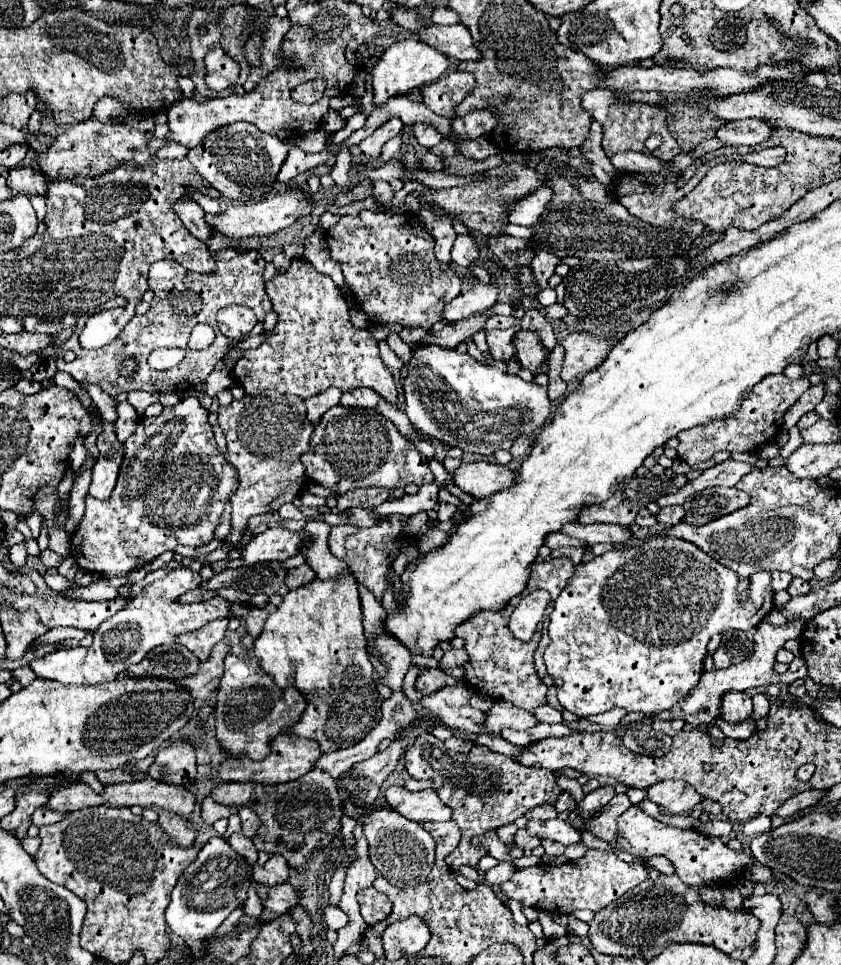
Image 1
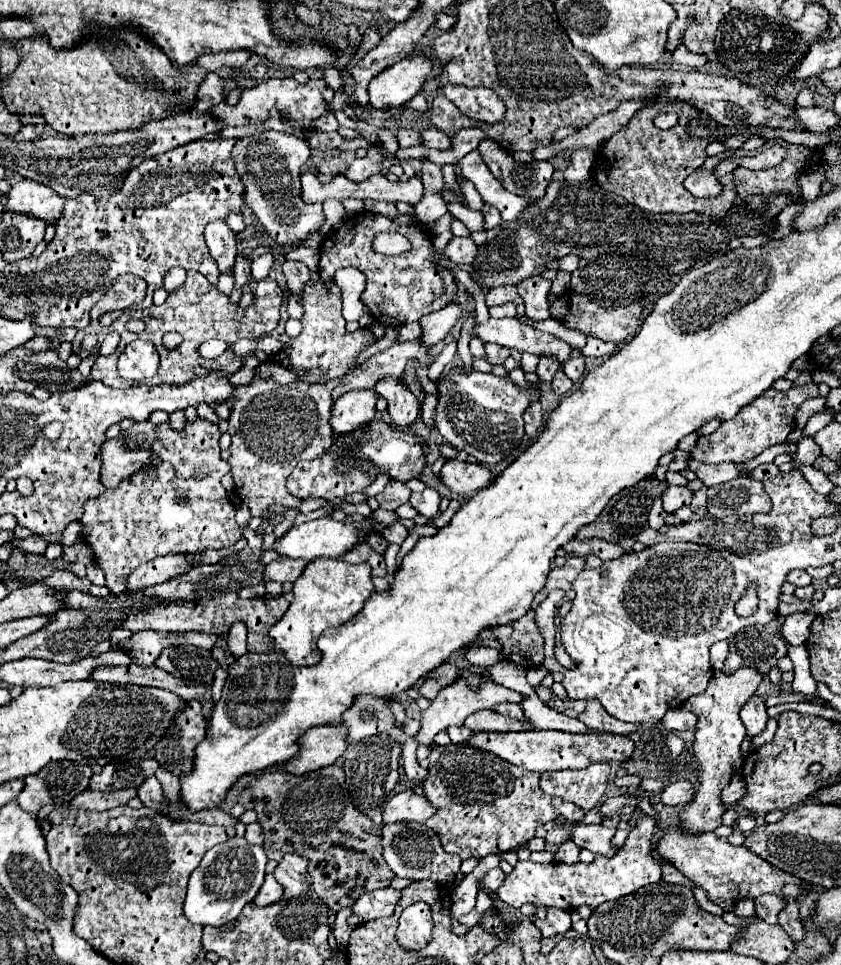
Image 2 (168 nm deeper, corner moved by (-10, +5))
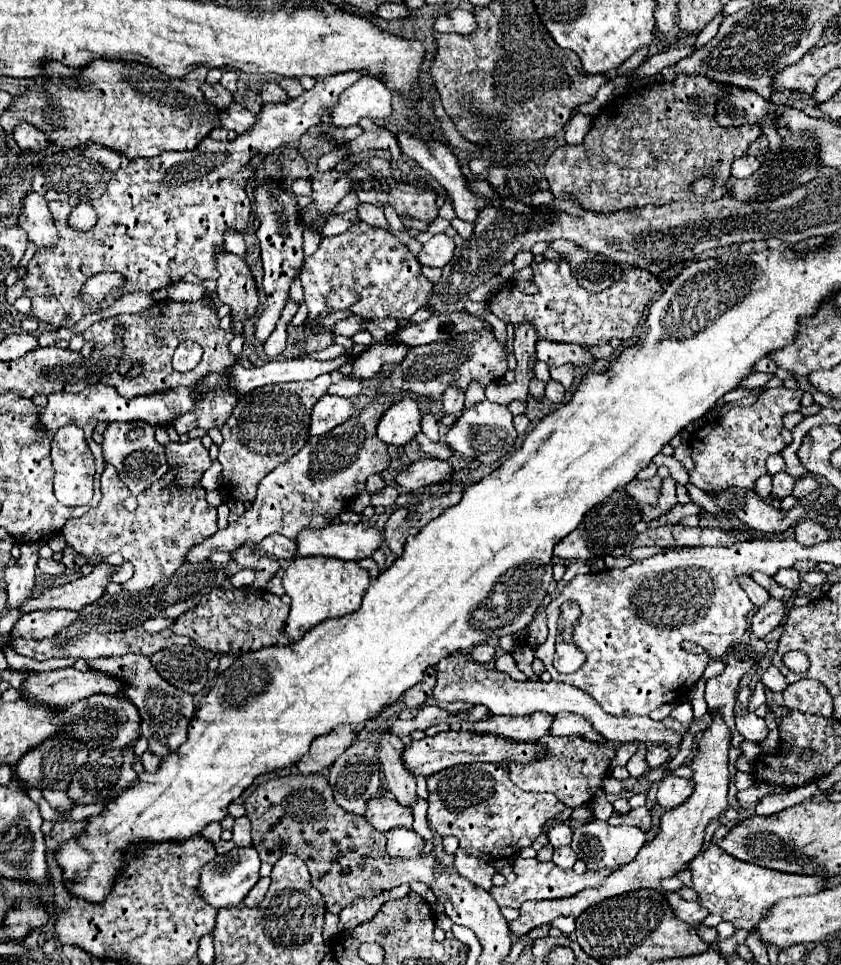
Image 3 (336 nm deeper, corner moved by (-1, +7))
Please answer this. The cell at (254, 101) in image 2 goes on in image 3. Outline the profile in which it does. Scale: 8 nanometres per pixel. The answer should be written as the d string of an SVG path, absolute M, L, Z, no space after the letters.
M261 84L261 98L263 102L281 102L281 100L289 100L287 94L283 92L281 86L277 84Z

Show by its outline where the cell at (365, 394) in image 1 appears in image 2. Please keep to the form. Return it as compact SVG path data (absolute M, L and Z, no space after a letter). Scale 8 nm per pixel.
M352 390L342 394L332 408L332 430L338 434L350 432L376 416L378 394L374 390Z

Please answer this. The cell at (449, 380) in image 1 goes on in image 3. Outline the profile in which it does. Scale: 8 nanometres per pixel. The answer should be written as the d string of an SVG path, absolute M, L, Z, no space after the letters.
M479 402L471 408L465 408L457 424L447 432L445 442L459 452L461 456L469 460L479 460L483 464L491 464L507 456L517 442L517 432L513 428L513 414L507 410L507 406L491 404L491 402Z

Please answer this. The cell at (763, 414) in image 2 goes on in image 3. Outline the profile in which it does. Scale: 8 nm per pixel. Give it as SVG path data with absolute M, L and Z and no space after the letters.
M771 388L759 396L759 400L747 408L735 406L725 412L723 418L705 424L691 434L691 458L695 470L689 474L689 482L705 492L725 492L727 488L755 488L755 480L763 476L765 460L771 454L779 454L787 444L781 438L783 416L799 410L803 392L799 388Z

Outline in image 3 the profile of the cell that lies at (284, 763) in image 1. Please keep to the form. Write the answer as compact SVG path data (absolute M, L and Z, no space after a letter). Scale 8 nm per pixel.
M337 726L327 736L319 736L313 740L309 752L299 760L301 774L323 774L331 768L331 764L345 752L347 746L355 742L357 734L351 726Z

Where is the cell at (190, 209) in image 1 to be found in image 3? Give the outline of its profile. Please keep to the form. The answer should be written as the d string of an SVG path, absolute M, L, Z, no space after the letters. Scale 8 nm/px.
M219 252L217 254L217 270L219 270L219 280L217 280L217 298L231 308L231 318L233 322L247 322L259 308L259 290L255 286L255 278L247 266L247 262L235 254L229 252Z

